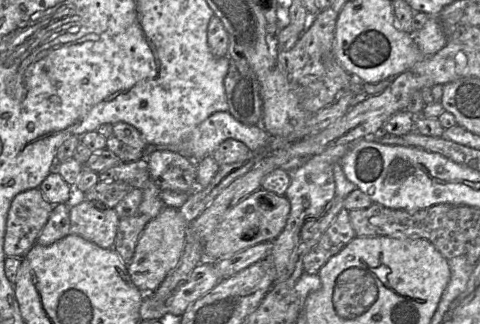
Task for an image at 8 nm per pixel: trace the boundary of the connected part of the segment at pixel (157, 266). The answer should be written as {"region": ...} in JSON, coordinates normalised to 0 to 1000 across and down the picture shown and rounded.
{"region":[[[344,636],[306,688],[283,753],[279,790],[265,830],[275,870],[300,907],[319,904],[346,852],[371,818],[388,747],[392,688],[367,642]]]}

